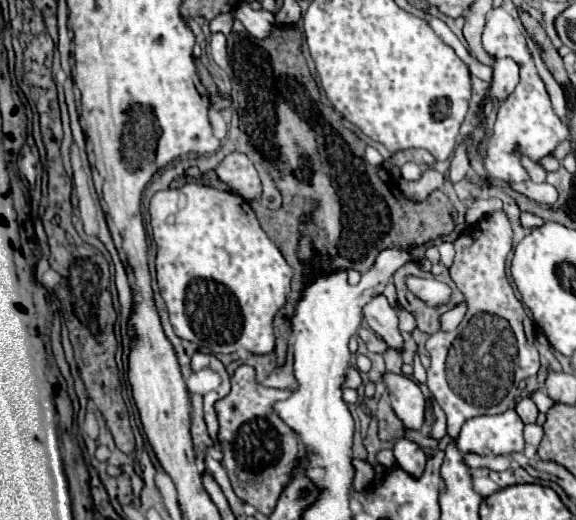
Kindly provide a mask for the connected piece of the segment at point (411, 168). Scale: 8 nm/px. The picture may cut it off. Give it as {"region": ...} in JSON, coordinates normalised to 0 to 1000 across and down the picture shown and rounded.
{"region":[[[705,313],[694,329],[698,329],[698,340],[708,344],[708,348],[722,348],[722,344],[733,340],[733,321],[722,317],[722,313]]]}

